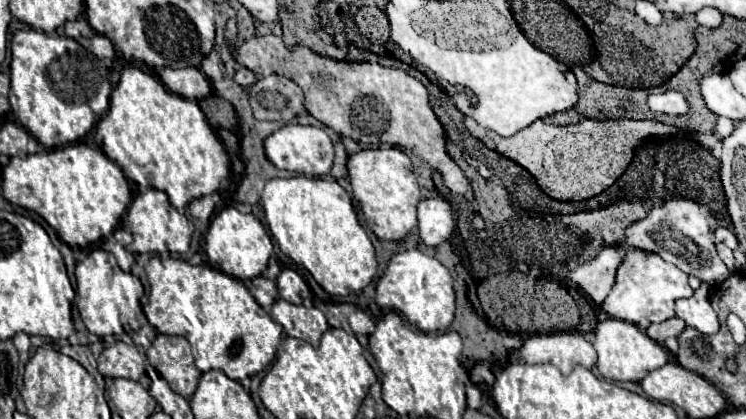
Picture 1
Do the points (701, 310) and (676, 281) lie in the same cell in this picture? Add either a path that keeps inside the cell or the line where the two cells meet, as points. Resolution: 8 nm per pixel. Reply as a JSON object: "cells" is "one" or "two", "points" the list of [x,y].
{"cells":"two","points":[[676,316],[675,303],[679,299],[692,297],[694,295],[694,290]]}

